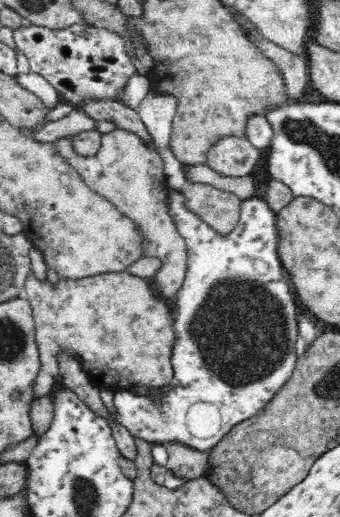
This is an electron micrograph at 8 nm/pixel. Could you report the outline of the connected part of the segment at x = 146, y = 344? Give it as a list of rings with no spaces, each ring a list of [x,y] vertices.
[[[33,272],[27,275],[25,284],[23,285],[23,296],[29,301],[34,312],[35,321],[35,342],[37,348],[39,349],[40,360],[42,360],[42,373],[38,375],[38,394],[41,397],[45,397],[47,389],[54,383],[54,381],[59,379],[60,376],[60,359],[66,361],[74,361],[80,371],[85,371],[84,375],[88,378],[88,381],[96,387],[96,389],[104,389],[104,391],[128,391],[134,393],[134,391],[140,391],[142,389],[142,395],[139,397],[146,398],[148,402],[152,402],[156,408],[162,409],[165,405],[165,400],[167,399],[166,391],[164,387],[168,387],[172,381],[174,381],[174,347],[178,343],[178,334],[174,330],[174,323],[176,323],[176,314],[174,314],[174,309],[170,307],[170,303],[166,301],[166,295],[162,295],[158,287],[156,287],[153,279],[143,278],[133,274],[132,272],[126,273],[106,273],[100,275],[93,275],[86,278],[60,278],[56,283],[50,282],[48,278],[40,279],[36,277]]]

